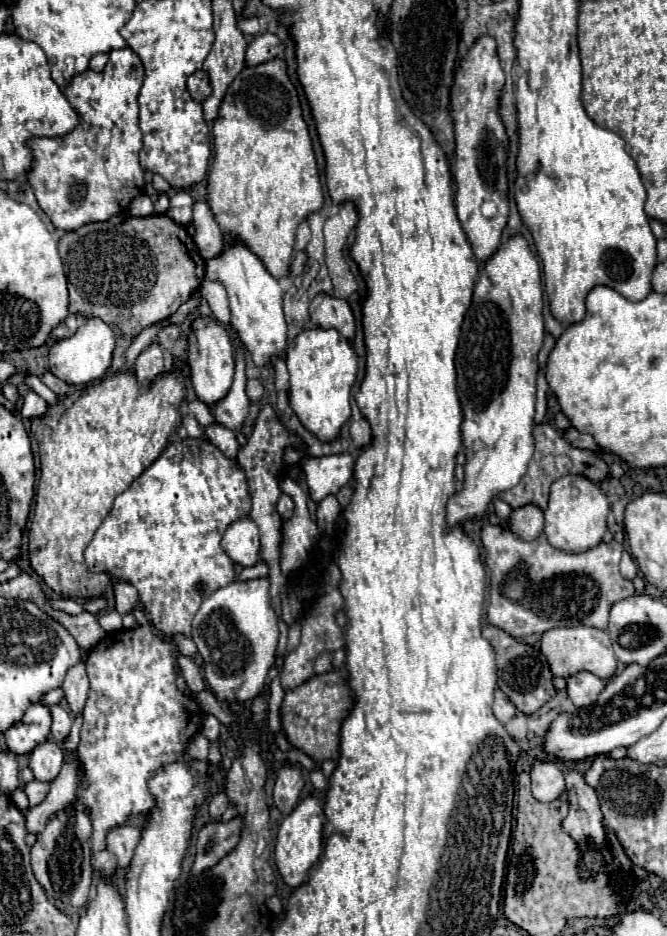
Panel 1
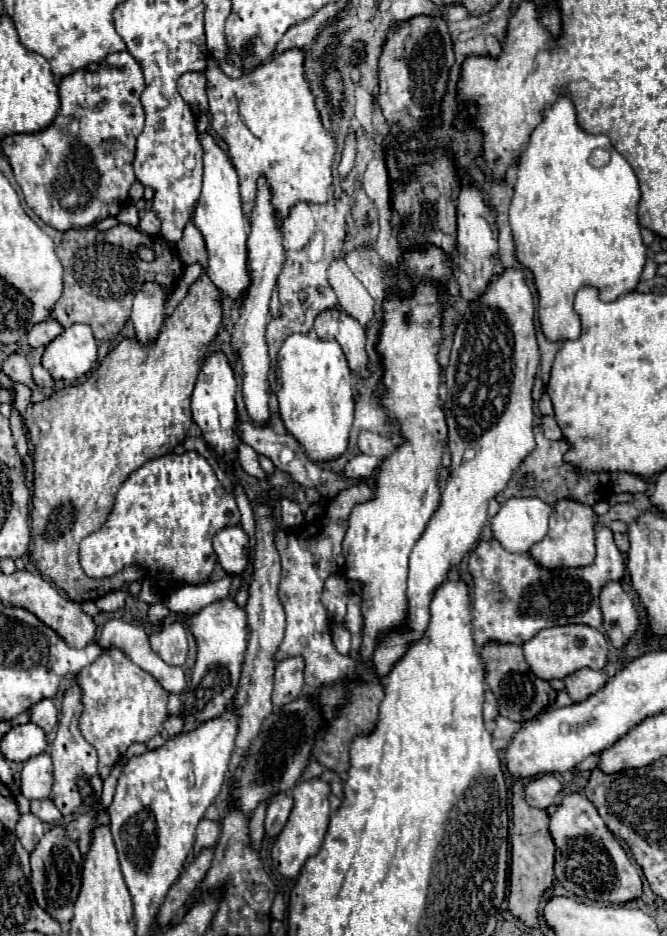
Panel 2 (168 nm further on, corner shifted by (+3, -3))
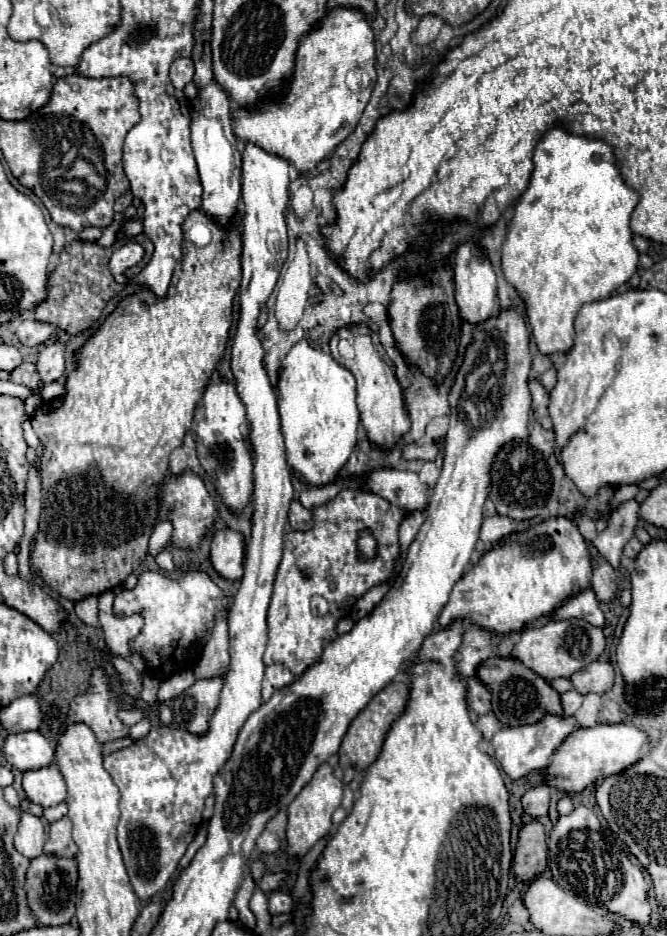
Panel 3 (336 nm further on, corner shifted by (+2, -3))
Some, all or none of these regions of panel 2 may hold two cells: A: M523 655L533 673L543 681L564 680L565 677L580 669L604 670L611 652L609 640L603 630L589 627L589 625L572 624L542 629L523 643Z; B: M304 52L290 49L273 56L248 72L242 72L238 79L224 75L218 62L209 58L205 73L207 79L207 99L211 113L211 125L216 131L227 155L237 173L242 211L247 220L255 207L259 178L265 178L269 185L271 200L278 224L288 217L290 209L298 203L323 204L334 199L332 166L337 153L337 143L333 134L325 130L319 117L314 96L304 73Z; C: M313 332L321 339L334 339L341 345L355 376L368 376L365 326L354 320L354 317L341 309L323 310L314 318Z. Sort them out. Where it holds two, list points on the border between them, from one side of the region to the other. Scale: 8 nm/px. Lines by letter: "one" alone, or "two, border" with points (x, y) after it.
A: one
B: one
C: one

